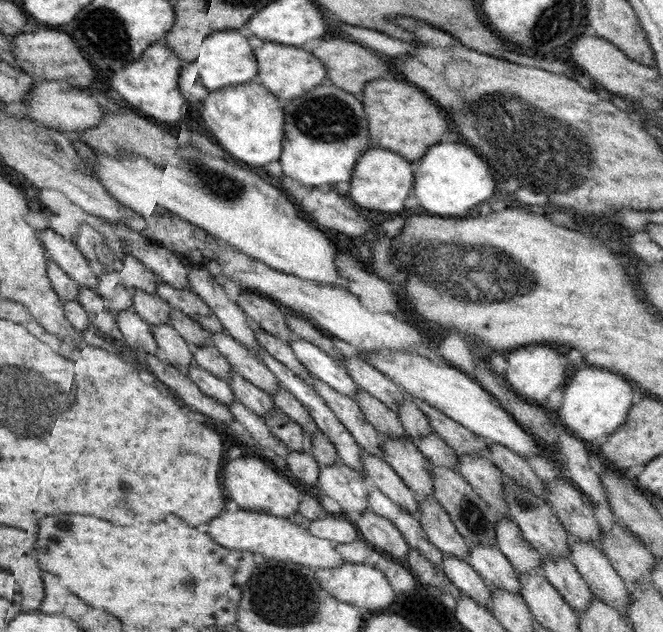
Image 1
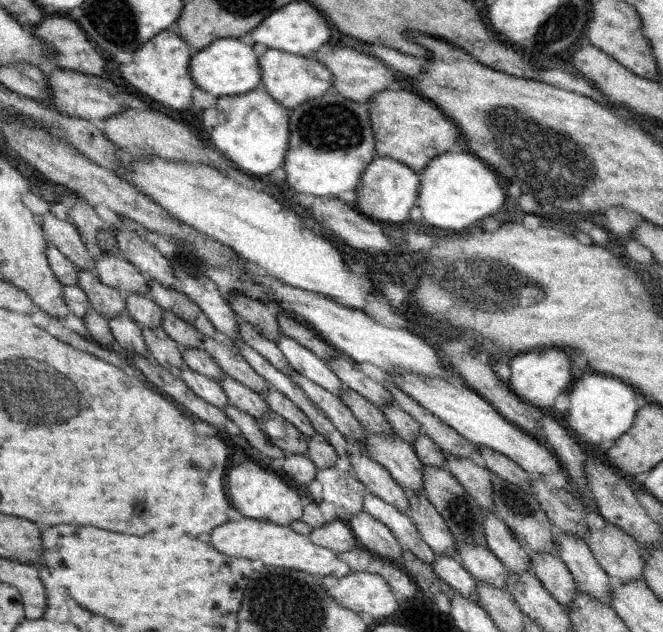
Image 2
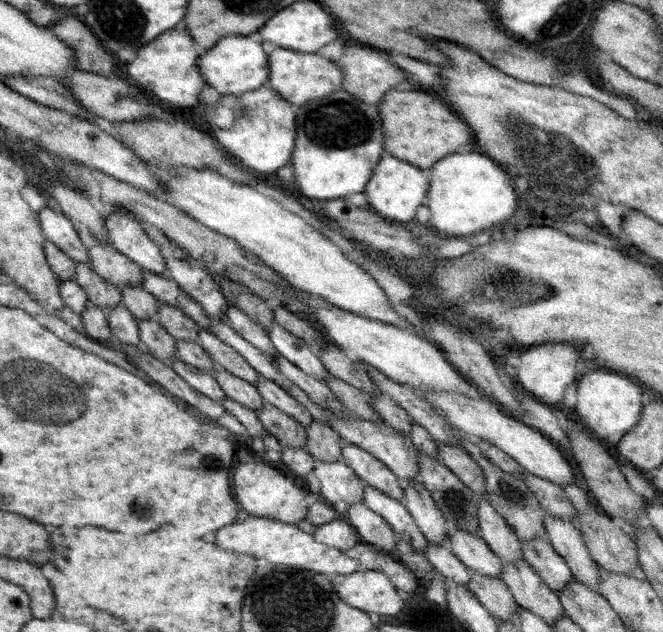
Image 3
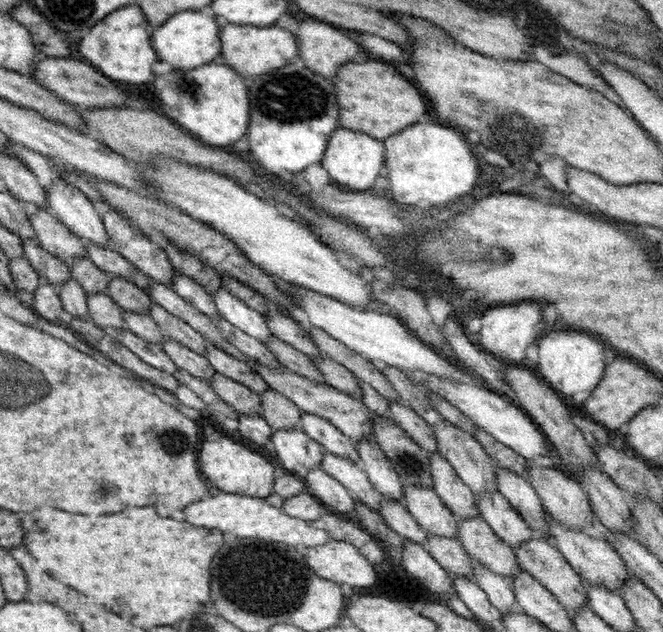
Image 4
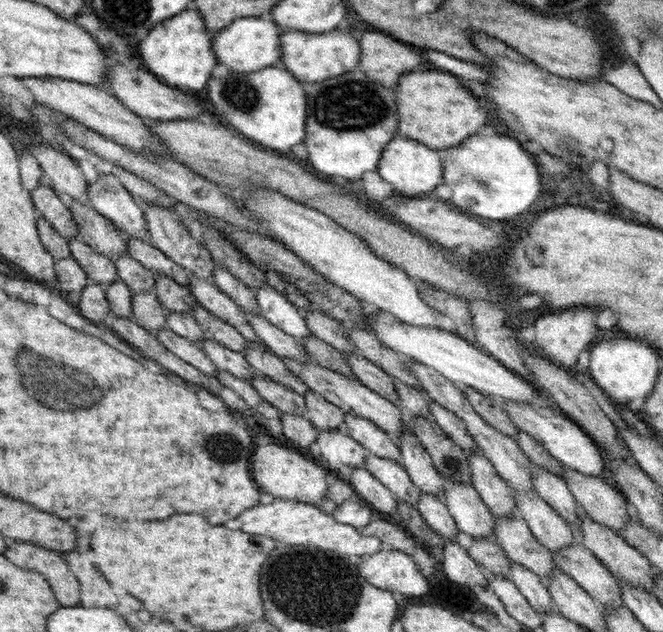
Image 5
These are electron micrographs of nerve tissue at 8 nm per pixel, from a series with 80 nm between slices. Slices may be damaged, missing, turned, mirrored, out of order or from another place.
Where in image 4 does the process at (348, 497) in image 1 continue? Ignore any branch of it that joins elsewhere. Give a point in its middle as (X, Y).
(292, 449)

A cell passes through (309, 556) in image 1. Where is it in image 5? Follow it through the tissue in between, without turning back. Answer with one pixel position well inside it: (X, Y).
(295, 523)

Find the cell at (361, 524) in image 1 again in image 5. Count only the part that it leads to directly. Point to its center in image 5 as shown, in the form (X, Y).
(375, 492)

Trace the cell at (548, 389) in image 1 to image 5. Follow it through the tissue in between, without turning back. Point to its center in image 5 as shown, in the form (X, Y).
(561, 338)

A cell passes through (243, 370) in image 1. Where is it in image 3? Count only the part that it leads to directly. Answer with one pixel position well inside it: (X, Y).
(228, 358)

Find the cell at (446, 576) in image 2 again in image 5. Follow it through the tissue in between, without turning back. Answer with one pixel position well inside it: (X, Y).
(433, 509)

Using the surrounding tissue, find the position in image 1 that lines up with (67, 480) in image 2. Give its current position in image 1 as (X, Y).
(70, 470)

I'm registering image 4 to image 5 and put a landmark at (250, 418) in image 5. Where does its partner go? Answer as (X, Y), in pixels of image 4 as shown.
(203, 411)

